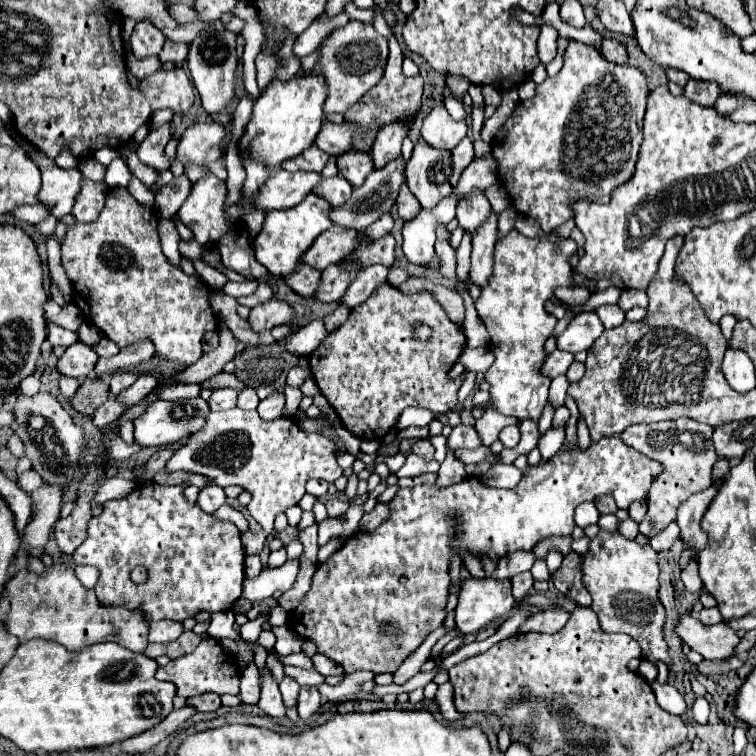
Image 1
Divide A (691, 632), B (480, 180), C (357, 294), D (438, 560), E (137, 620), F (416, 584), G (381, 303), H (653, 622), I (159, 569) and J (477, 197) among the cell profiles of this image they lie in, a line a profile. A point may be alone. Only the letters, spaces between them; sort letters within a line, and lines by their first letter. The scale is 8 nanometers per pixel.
A
B
C
D F
E
G
H
I
J

